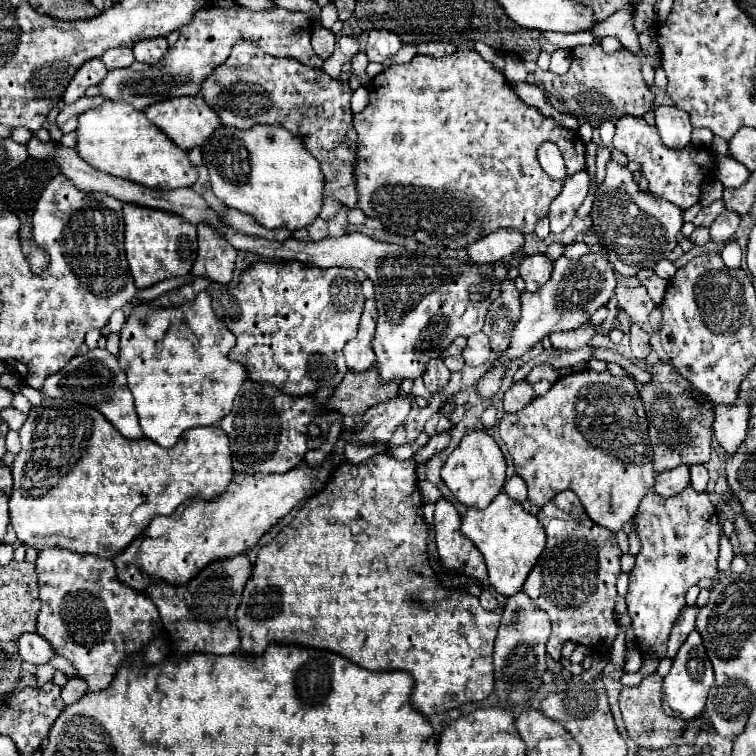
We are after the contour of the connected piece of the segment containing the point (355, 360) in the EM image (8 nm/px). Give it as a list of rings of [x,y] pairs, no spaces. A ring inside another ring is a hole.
[[[370,298],[364,304],[362,320],[358,334],[344,346],[344,358],[350,370],[368,370],[374,364],[374,350],[372,350],[372,340],[374,340],[374,330],[376,330],[376,300]]]

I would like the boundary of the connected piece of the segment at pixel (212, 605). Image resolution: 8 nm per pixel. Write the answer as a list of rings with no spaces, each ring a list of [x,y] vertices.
[[[236,554],[232,558],[220,558],[202,568],[188,584],[172,586],[168,582],[150,584],[144,594],[154,602],[160,612],[164,630],[172,638],[172,648],[176,656],[190,652],[208,654],[232,654],[240,648],[238,626],[234,626],[236,608],[242,598],[242,590],[252,574],[252,564],[246,554]]]

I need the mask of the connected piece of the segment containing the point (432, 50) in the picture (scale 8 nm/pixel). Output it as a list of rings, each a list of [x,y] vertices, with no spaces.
[[[426,42],[426,44],[418,44],[418,54],[424,54],[424,56],[448,56],[456,52],[456,46],[454,44],[444,44],[444,42]]]

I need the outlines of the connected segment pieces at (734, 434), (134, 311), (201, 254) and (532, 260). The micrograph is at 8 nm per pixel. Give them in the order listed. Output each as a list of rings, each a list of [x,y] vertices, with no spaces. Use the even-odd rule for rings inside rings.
[[[738,398],[734,406],[714,406],[714,436],[726,452],[736,452],[748,428],[748,404]]]
[[[200,292],[192,302],[178,308],[160,308],[152,302],[130,304],[124,328],[120,332],[118,362],[128,376],[128,388],[134,396],[144,438],[160,444],[162,448],[172,448],[184,430],[218,424],[232,410],[232,402],[246,380],[244,366],[228,360],[228,352],[234,342],[234,334],[220,318],[216,318],[206,292]]]
[[[196,226],[198,228],[198,258],[194,262],[194,276],[206,276],[214,282],[228,284],[232,280],[236,248],[222,238],[212,226]]]
[[[546,254],[526,256],[518,266],[522,278],[526,280],[526,290],[528,292],[534,292],[534,290],[542,288],[550,280],[550,270],[552,268],[554,268],[554,260],[550,260]]]

